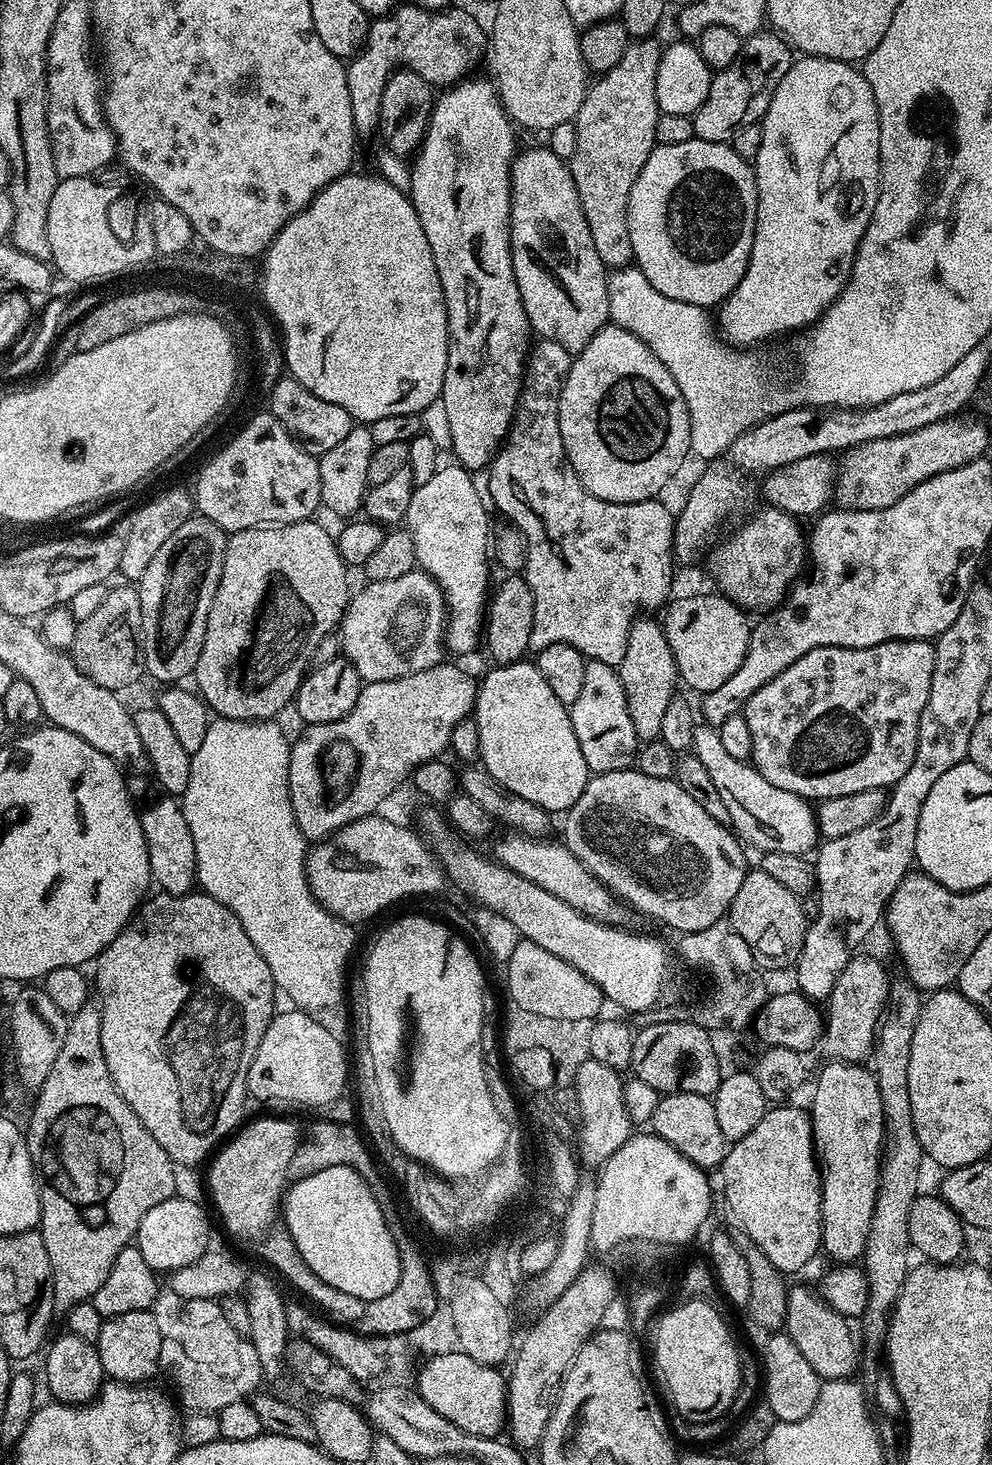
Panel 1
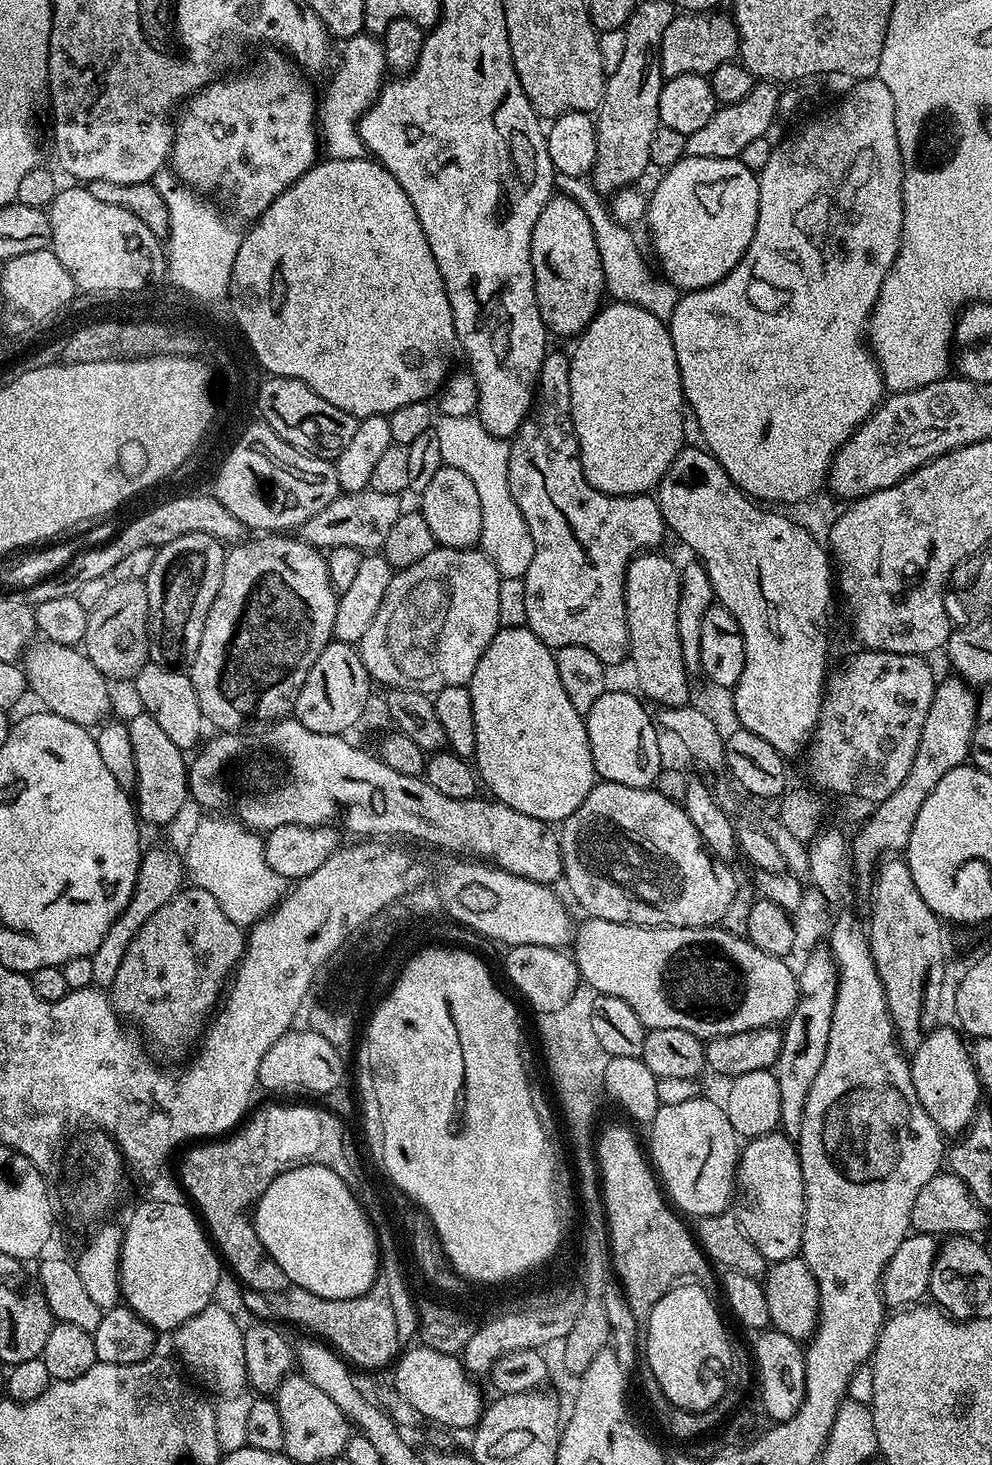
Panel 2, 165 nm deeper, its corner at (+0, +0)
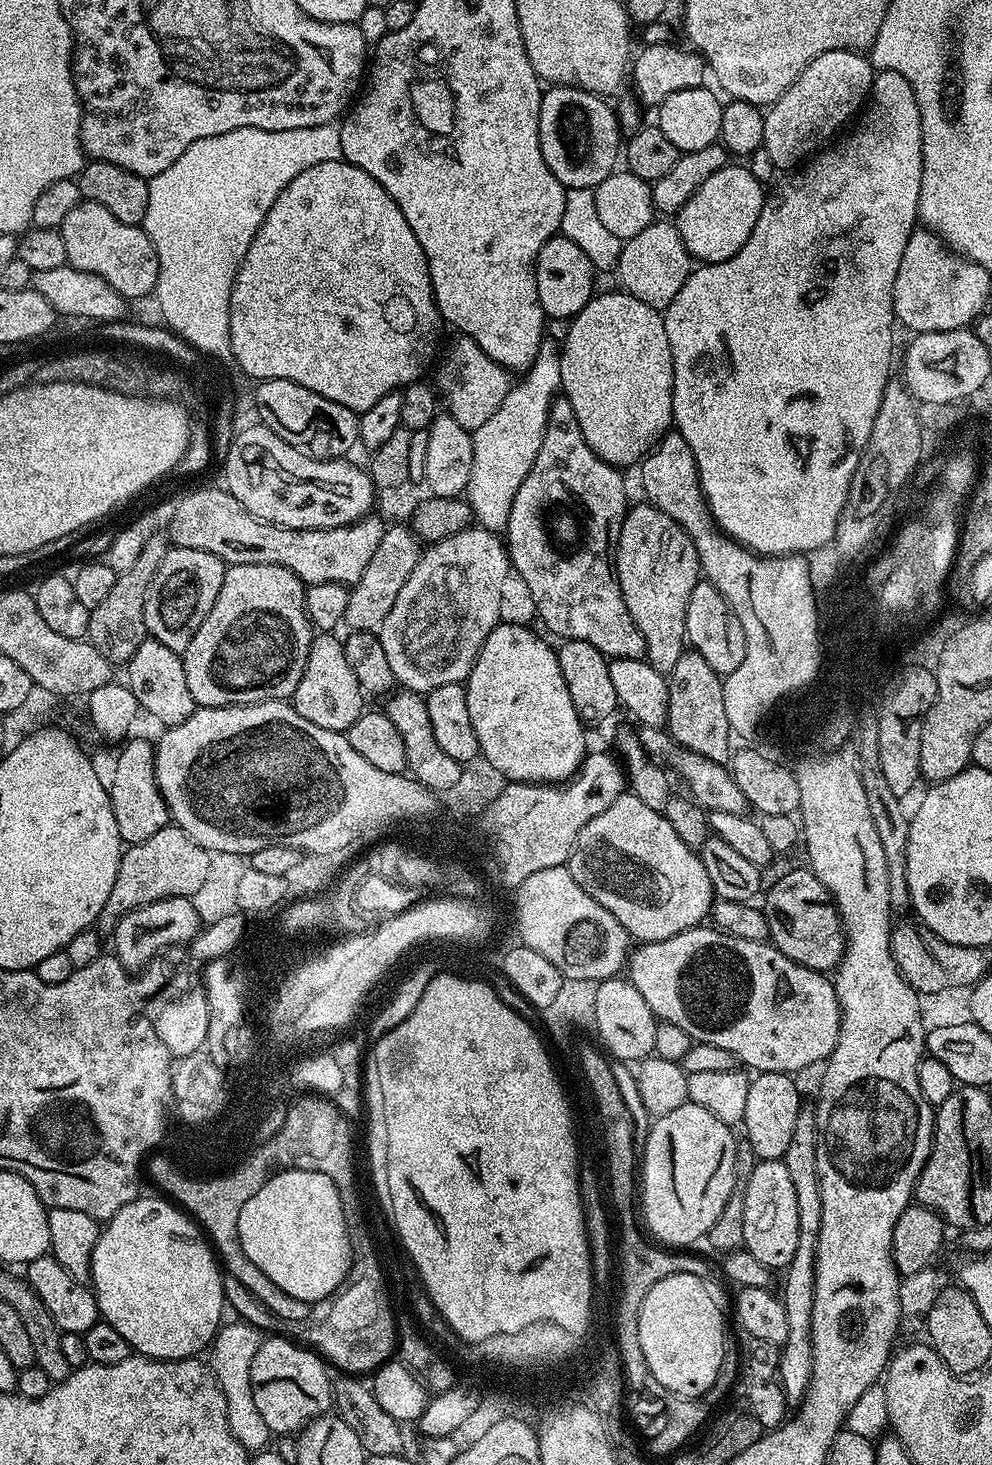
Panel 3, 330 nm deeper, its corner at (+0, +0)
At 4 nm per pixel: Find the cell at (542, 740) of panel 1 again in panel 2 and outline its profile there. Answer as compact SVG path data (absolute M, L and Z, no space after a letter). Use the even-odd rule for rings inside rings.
M527 626L518 628L501 627L495 638L490 642L490 646L486 646L482 658L478 658L478 666L474 670L470 681L470 691L474 702L474 730L476 731L474 767L483 787L485 784L493 792L489 793L499 803L510 806L522 814L530 814L530 818L538 818L545 822L551 822L551 820L563 822L567 816L574 814L574 810L578 810L578 806L582 806L586 794L590 794L592 787L597 784L598 777L594 766L594 758L590 754L588 731L584 725L585 717L578 710L574 710L574 706L566 694L566 689L562 687L562 678L558 678L558 666L553 649L549 648L547 644L543 644Z

